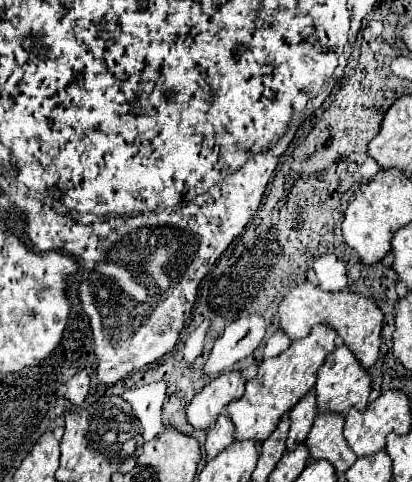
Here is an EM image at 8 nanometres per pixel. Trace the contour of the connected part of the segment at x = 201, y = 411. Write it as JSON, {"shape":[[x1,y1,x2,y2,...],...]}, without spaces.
{"shape":[[229,371,213,379,187,405,187,421,195,429,209,429,215,425,221,411,235,399,241,399,245,381,239,371]]}

